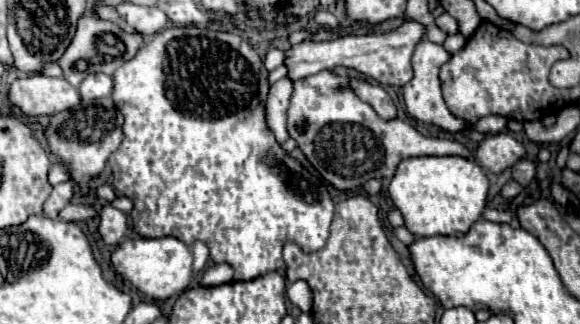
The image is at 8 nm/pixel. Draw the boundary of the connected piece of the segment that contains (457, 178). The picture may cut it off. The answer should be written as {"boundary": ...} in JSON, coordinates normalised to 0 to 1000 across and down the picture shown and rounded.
{"boundary":[[[797,481],[700,488],[672,562],[672,611],[697,667],[697,698],[721,735],[803,722],[838,642],[845,556],[828,506]]]}

